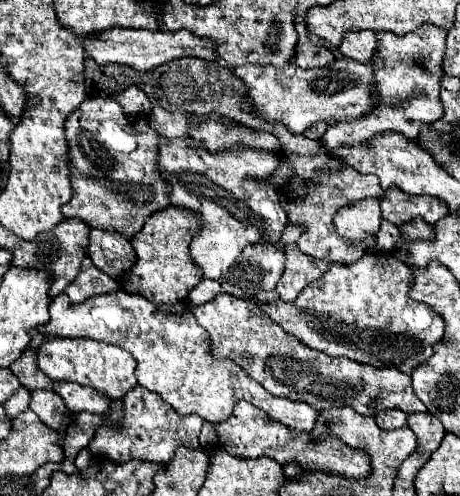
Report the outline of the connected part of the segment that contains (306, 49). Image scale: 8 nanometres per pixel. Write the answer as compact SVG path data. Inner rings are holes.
M299 16L295 19L295 28L298 32L298 46L296 46L296 58L294 62L300 66L300 68L322 68L322 66L328 66L334 56L328 48L324 46L318 46L314 42L308 40L308 30L304 23L303 18Z

